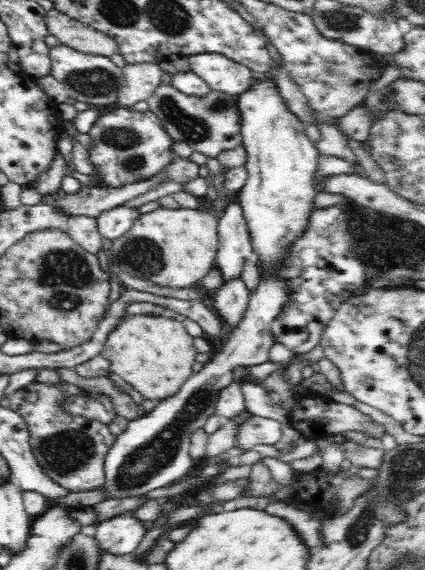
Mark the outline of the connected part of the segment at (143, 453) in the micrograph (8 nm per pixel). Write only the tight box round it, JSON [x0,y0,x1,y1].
[101,75,320,498]

